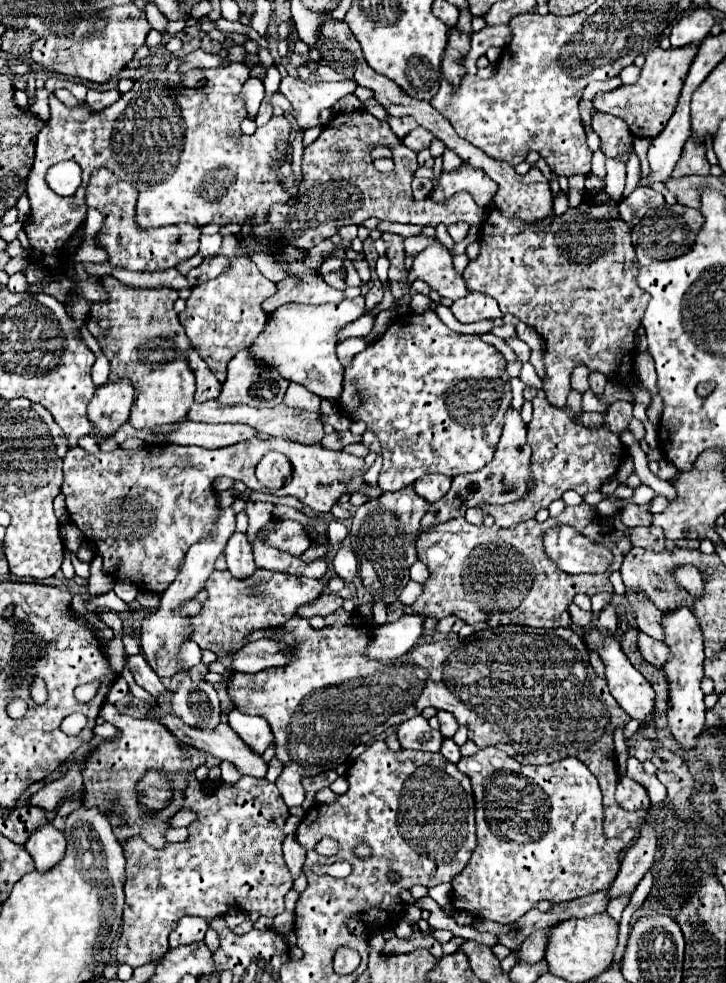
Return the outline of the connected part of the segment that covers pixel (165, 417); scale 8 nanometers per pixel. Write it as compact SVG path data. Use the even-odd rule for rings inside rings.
M104 276L102 286L108 300L92 302L88 328L110 358L110 380L128 378L134 386L130 424L142 430L182 420L194 402L196 380L186 360L192 346L172 308L178 292L170 288L130 288L112 276Z

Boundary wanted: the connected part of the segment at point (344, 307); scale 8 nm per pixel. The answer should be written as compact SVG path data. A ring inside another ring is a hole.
M364 296L342 300L340 304L284 304L268 316L266 328L252 344L252 354L264 364L272 364L286 380L296 382L320 398L336 400L342 390L344 368L336 358L338 332L364 314Z

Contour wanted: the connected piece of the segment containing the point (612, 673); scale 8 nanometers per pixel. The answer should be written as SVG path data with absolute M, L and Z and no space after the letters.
M586 628L584 630L584 642L588 646L590 652L596 652L602 662L604 662L604 668L606 668L606 680L608 680L608 688L610 688L610 694L616 698L616 702L630 714L630 718L636 718L642 726L644 726L644 720L646 716L652 712L654 708L654 690L650 686L650 682L630 664L630 660L626 658L626 654L622 652L622 646L620 646L620 640L614 636L614 634L604 634L600 632L598 628Z

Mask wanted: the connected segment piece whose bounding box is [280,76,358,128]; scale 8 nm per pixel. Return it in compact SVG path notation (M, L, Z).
M286 76L280 82L280 92L292 102L294 116L300 128L318 126L318 114L324 108L332 108L340 98L354 94L358 84L354 80L344 82L304 82L294 76Z

